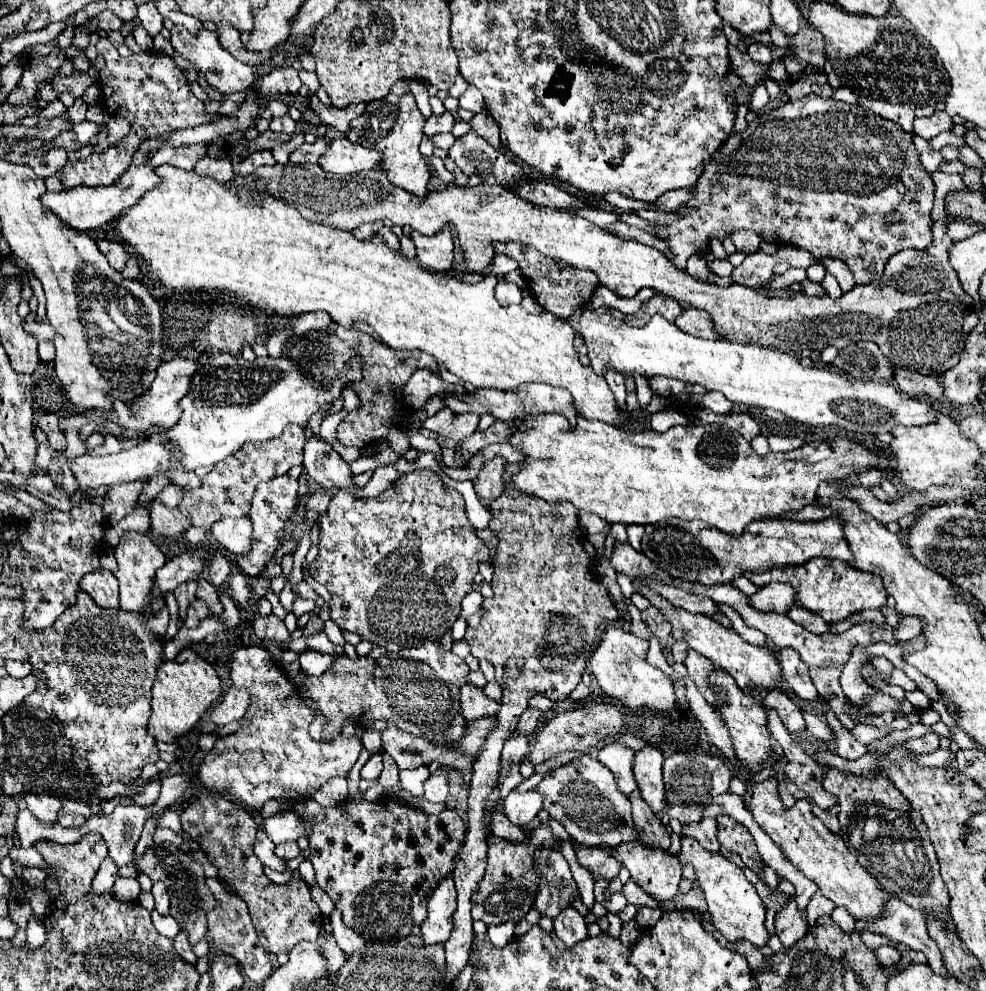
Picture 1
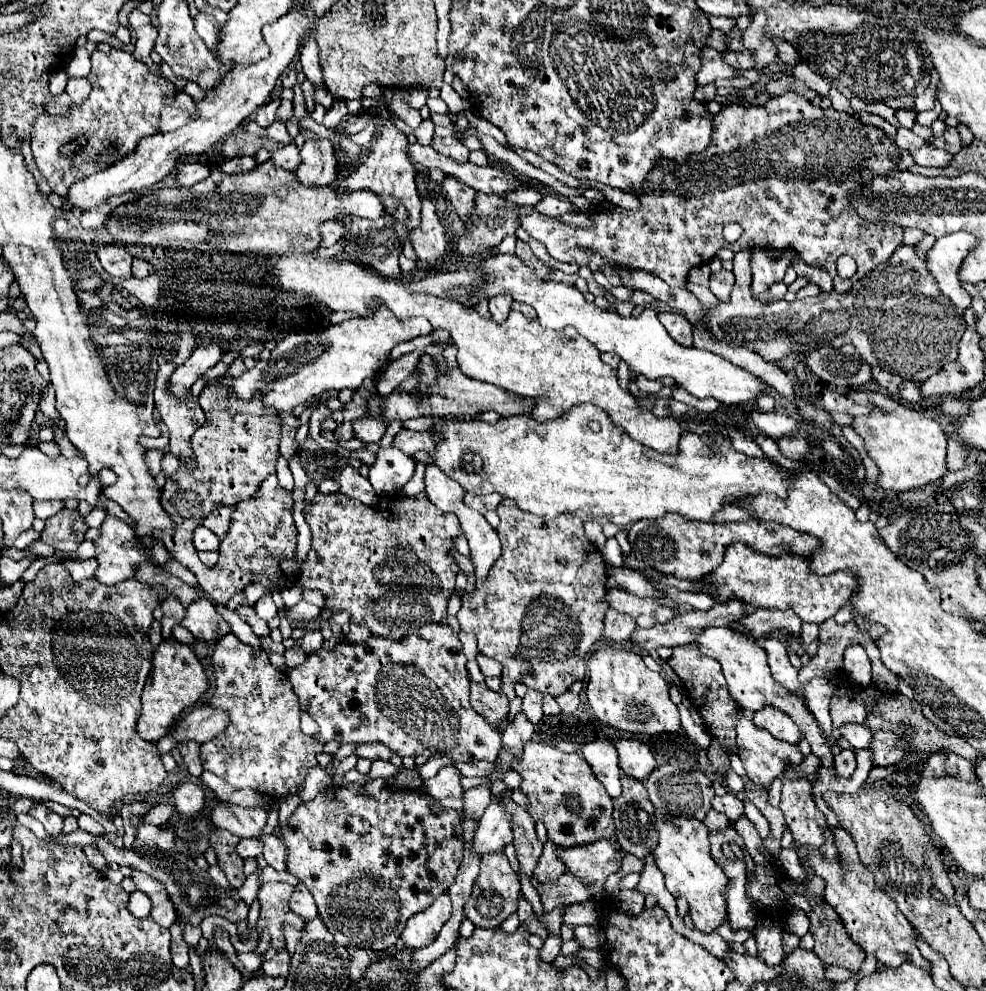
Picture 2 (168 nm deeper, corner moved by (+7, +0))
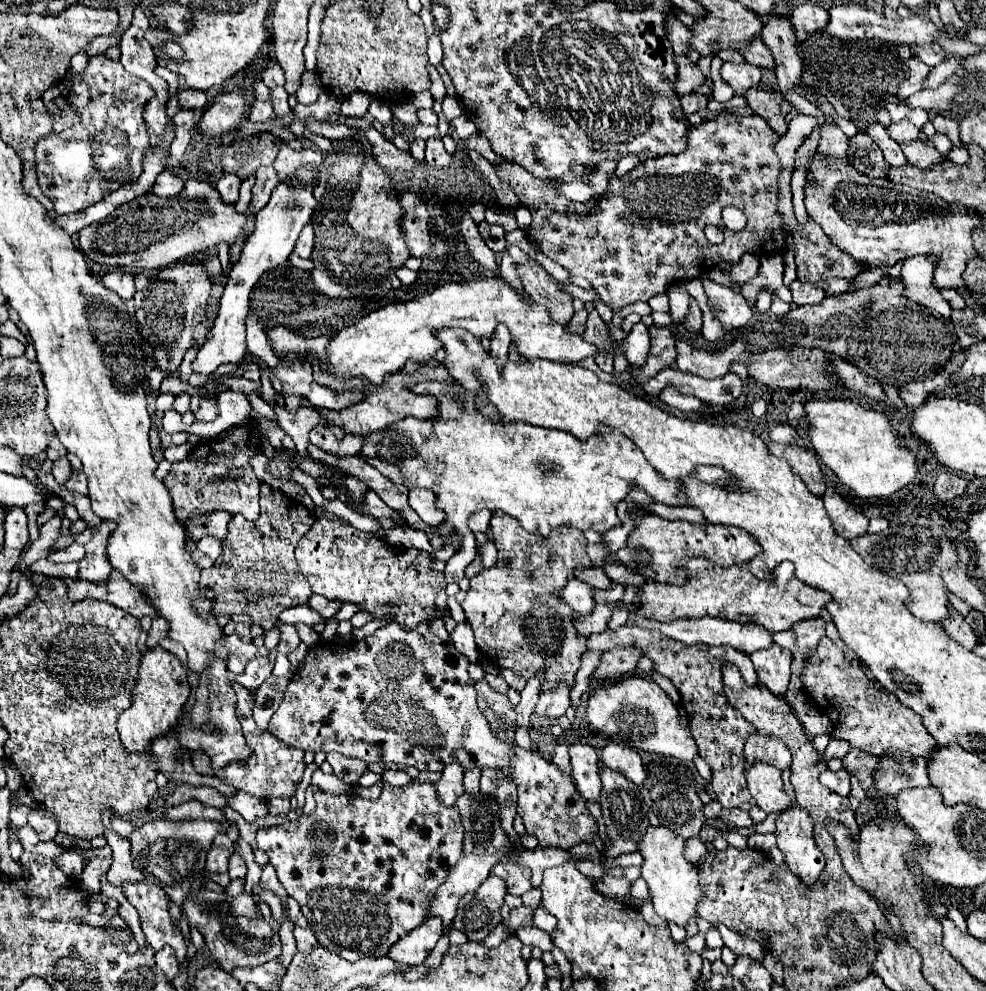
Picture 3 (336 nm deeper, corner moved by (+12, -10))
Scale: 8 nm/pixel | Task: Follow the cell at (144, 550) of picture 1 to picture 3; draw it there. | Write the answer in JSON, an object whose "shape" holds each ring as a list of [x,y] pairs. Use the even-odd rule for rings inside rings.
{"shape":[[[104,520],[100,526],[94,528],[94,536],[90,542],[86,542],[86,556],[80,560],[78,578],[92,582],[92,584],[106,584],[112,568],[106,560],[106,540],[110,538],[110,532],[116,528],[112,520]]]}

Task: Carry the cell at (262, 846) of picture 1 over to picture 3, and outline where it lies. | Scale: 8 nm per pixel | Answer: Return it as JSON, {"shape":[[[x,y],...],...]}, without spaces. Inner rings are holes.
{"shape":[[[234,852],[234,854],[230,856],[230,860],[228,860],[228,876],[230,876],[232,880],[246,876],[246,864],[244,864],[244,860],[240,858],[238,852]]]}

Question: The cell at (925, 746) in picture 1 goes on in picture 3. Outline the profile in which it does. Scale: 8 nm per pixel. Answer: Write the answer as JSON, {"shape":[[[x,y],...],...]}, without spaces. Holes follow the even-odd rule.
{"shape":[[[850,750],[844,756],[844,766],[848,772],[854,772],[860,778],[864,790],[874,786],[874,772],[878,768],[878,756],[862,750]]]}

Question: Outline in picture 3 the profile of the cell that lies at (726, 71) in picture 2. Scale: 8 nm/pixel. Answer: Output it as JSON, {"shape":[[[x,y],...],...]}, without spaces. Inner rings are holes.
{"shape":[[[674,56],[676,64],[678,64],[678,82],[676,82],[676,92],[680,96],[694,92],[696,88],[700,88],[704,84],[704,74],[700,72],[700,68],[690,62],[688,56]]]}

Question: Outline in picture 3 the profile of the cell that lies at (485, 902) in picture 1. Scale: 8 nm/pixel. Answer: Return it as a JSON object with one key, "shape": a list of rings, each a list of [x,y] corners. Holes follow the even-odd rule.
{"shape":[[[490,874],[478,890],[466,894],[454,918],[454,928],[462,930],[468,940],[482,942],[500,922],[500,908],[506,896],[506,882]]]}

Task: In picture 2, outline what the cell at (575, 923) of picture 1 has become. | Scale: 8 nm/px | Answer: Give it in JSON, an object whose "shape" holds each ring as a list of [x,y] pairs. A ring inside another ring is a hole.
{"shape":[[[549,936],[543,944],[543,948],[539,950],[539,960],[545,964],[553,964],[553,960],[559,956],[559,950],[561,950],[561,938]]]}

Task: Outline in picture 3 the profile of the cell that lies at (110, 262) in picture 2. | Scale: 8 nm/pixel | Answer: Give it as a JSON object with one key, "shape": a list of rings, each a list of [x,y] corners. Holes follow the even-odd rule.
{"shape":[[[112,270],[112,272],[106,272],[106,274],[100,274],[100,280],[106,288],[114,290],[124,300],[130,300],[134,296],[134,280],[132,280],[130,272]]]}

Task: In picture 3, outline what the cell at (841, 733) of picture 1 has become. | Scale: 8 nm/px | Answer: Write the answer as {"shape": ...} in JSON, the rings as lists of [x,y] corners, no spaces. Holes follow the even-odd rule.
{"shape":[[[826,770],[826,772],[820,774],[820,782],[824,786],[828,786],[830,790],[834,790],[836,794],[840,794],[840,796],[850,794],[850,776],[848,776],[846,770],[838,770],[838,772]]]}

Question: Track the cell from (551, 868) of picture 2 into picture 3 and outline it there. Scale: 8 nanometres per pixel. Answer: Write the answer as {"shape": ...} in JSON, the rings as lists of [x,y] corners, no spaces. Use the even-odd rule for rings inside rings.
{"shape":[[[510,860],[502,862],[502,864],[496,864],[492,868],[492,874],[506,880],[506,886],[508,886],[510,894],[522,896],[524,892],[528,892],[532,888],[530,886],[530,872],[526,872],[526,868],[518,868],[518,864],[510,864]]]}

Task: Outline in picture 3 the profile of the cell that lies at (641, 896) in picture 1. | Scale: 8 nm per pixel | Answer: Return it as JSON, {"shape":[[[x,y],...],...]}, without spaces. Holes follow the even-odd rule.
{"shape":[[[520,906],[520,908],[514,908],[512,910],[512,916],[508,920],[504,920],[504,924],[512,932],[516,932],[520,926],[532,926],[532,920],[534,920],[534,908]]]}

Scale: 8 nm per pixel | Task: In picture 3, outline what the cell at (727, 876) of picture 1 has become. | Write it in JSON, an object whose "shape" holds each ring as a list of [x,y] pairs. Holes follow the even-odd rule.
{"shape":[[[650,826],[638,844],[638,850],[644,856],[642,878],[648,884],[656,914],[662,920],[674,922],[682,928],[692,918],[698,916],[696,906],[698,906],[698,900],[702,900],[702,890],[704,890],[698,880],[698,876],[700,876],[698,864],[690,864],[684,858],[684,844],[686,844],[686,840],[682,840],[682,836],[674,836],[674,832],[670,832],[664,826],[656,826],[656,828]]]}

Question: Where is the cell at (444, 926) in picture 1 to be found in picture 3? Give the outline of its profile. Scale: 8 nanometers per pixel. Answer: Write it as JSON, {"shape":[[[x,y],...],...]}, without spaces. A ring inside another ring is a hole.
{"shape":[[[430,916],[424,924],[414,928],[414,932],[410,932],[406,938],[398,940],[398,944],[394,944],[394,948],[390,948],[388,956],[400,964],[410,964],[410,966],[422,964],[426,954],[440,940],[442,932],[444,932],[442,920],[438,920],[438,916],[434,916],[434,918]]]}

